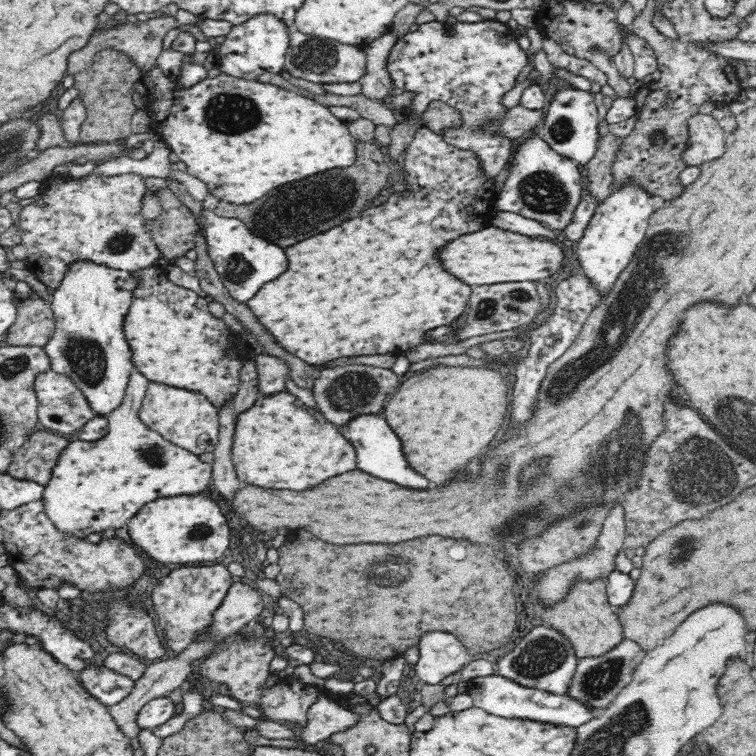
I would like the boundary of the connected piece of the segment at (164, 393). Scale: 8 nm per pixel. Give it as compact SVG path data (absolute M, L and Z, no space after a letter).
M149 382L137 413L148 429L195 455L213 452L218 444L219 412L202 393Z

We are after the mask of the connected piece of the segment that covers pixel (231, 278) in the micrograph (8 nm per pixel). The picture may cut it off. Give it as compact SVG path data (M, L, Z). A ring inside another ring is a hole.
M204 206L198 217L208 245L208 257L212 259L223 284L236 300L247 303L257 295L262 286L276 280L280 274L288 270L290 260L286 256L286 250L253 236L240 219L218 216L214 211L205 209Z

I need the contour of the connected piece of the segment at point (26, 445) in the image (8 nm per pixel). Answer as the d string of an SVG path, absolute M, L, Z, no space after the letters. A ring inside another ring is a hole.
M45 427L32 430L12 454L6 473L18 480L34 480L47 485L61 454L66 452L66 448L70 448L72 437Z

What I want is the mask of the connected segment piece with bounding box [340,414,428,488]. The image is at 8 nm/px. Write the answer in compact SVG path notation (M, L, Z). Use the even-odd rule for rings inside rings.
M382 414L378 415L362 415L351 420L345 427L340 428L342 434L346 437L350 436L350 442L354 442L356 452L358 452L358 466L360 470L384 478L384 480L392 480L398 482L402 486L412 486L412 488L426 488L428 480L426 476L422 476L420 472L416 472L414 468L410 468L406 454L404 454L404 446L402 442L398 442L398 436L394 434L394 430L386 424L386 419Z

